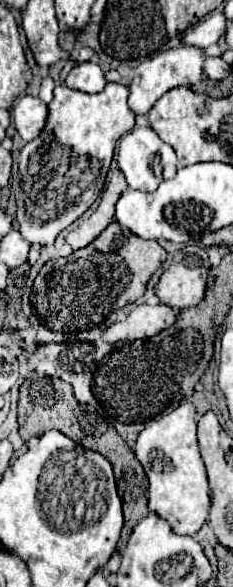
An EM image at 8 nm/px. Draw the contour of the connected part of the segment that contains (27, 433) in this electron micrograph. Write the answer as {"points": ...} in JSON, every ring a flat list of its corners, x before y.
{"points":[[38,375,22,383,20,387,20,399,18,399,18,423,20,423,20,437,24,441,30,441,34,437,44,435,50,429,62,431,72,441,80,443,86,449,98,451,104,455,112,467,114,477,118,483,118,495,124,505,124,529,122,529,122,543,132,533,132,527,148,515,148,479,140,465,140,461,134,457,132,449,122,441,118,431,112,423,108,423,104,417,100,417,92,407,84,407,74,399,72,385,64,383,58,377,46,377]]}

